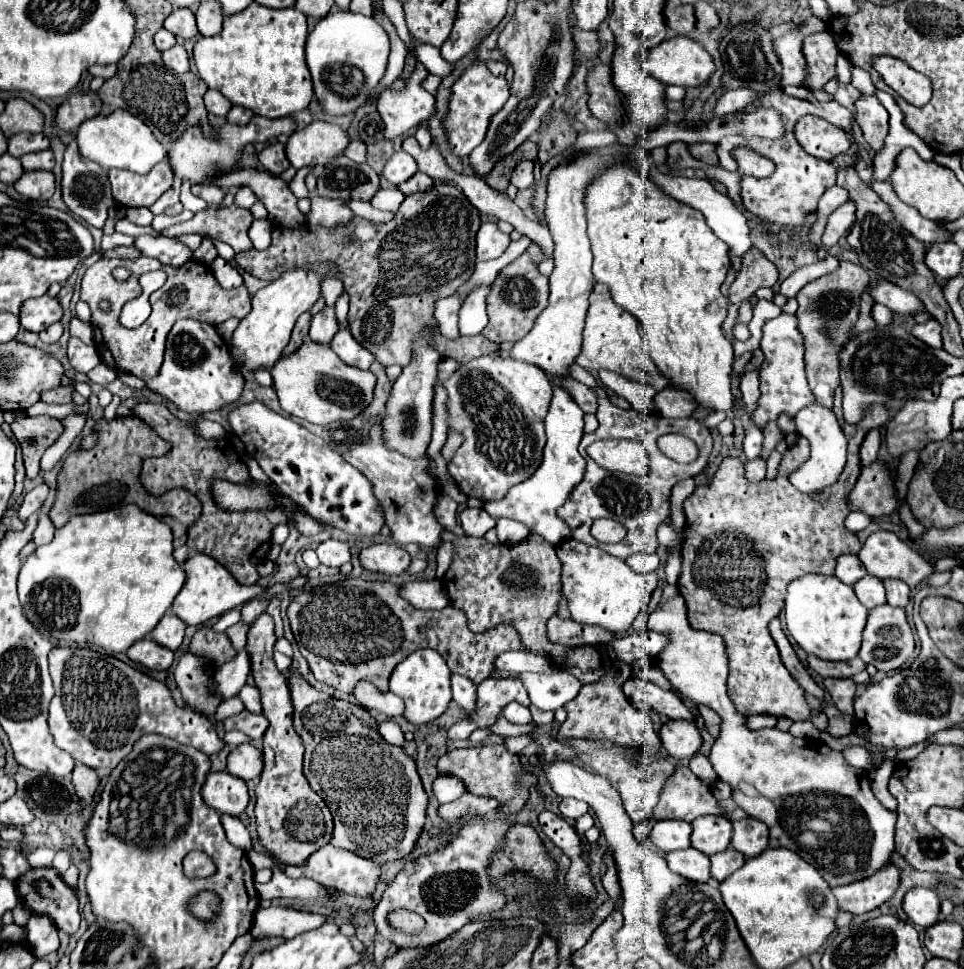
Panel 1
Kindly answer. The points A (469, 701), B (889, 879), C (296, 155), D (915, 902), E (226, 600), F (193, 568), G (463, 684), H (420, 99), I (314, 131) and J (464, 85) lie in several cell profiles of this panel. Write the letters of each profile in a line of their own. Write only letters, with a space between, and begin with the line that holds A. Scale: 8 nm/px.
A G
B
C I
D
E F
H
J

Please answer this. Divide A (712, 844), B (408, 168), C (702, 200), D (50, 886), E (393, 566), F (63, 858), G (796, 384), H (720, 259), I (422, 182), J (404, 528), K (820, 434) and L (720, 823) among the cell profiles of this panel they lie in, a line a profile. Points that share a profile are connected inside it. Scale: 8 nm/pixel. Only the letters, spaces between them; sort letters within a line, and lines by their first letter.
A L
B
C
D
E
F
G
H
I
J
K

